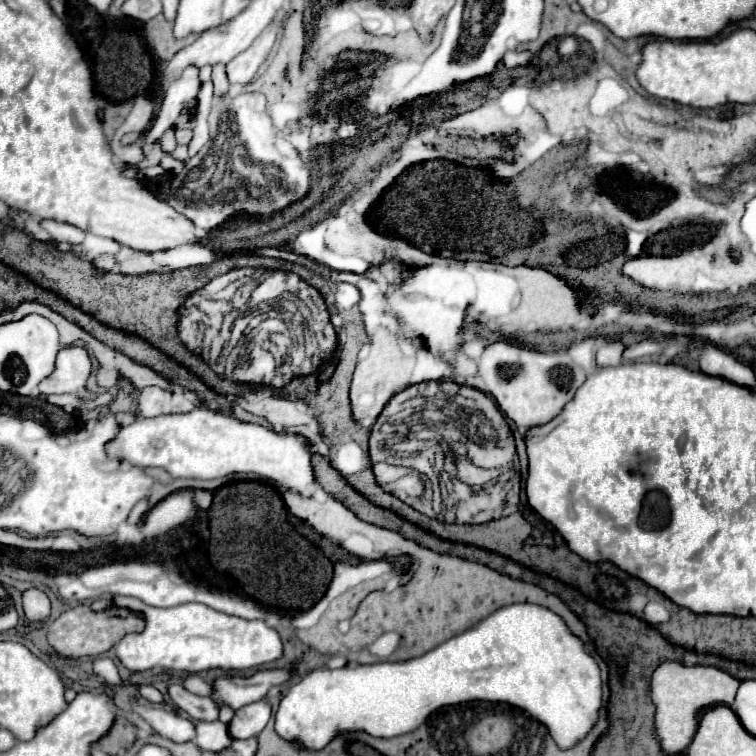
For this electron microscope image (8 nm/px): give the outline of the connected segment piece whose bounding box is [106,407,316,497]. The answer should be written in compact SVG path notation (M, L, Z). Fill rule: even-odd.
M196 407L186 415L160 415L160 417L138 417L134 423L118 429L116 437L106 443L106 455L110 459L128 461L138 467L162 467L172 477L192 477L192 479L216 479L232 473L258 473L270 481L276 481L288 489L296 489L308 497L310 487L316 485L314 471L310 465L310 447L300 435L274 433L262 425L238 421L226 413L212 411L206 407Z

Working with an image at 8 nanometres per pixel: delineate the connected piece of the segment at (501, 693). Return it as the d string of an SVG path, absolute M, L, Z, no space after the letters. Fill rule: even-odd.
M514 603L500 607L490 617L444 641L426 655L404 663L382 661L372 665L342 669L318 667L308 671L298 683L292 683L282 693L278 711L274 713L274 729L284 739L298 739L308 749L322 749L336 737L336 733L344 731L366 731L374 737L404 735L418 729L432 711L466 701L508 703L528 711L532 719L546 725L560 749L570 749L598 721L598 711L602 707L600 669L584 651L582 641L572 635L568 625L556 613L540 605Z

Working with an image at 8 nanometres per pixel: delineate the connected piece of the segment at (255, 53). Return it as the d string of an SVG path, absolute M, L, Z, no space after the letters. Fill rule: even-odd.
M272 21L270 27L266 27L266 31L252 43L252 47L240 55L236 55L230 63L228 63L228 81L234 83L250 83L252 77L256 75L258 67L266 61L266 57L270 55L270 49L276 41L278 29L280 29L282 21Z

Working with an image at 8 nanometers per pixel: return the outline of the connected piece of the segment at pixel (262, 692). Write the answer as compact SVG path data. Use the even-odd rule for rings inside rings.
M270 669L270 671L258 671L252 677L224 677L216 681L212 699L220 707L228 703L232 709L240 709L248 703L264 699L270 687L282 685L284 681L290 679L290 675L292 671L288 669Z

